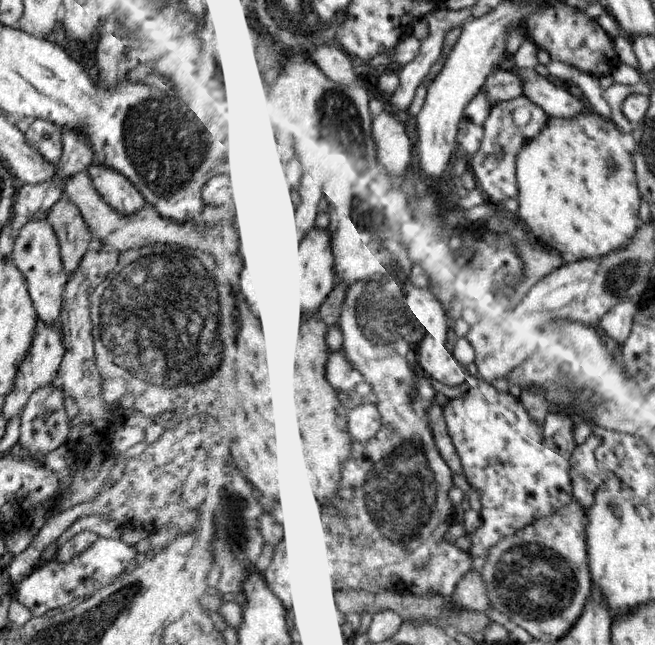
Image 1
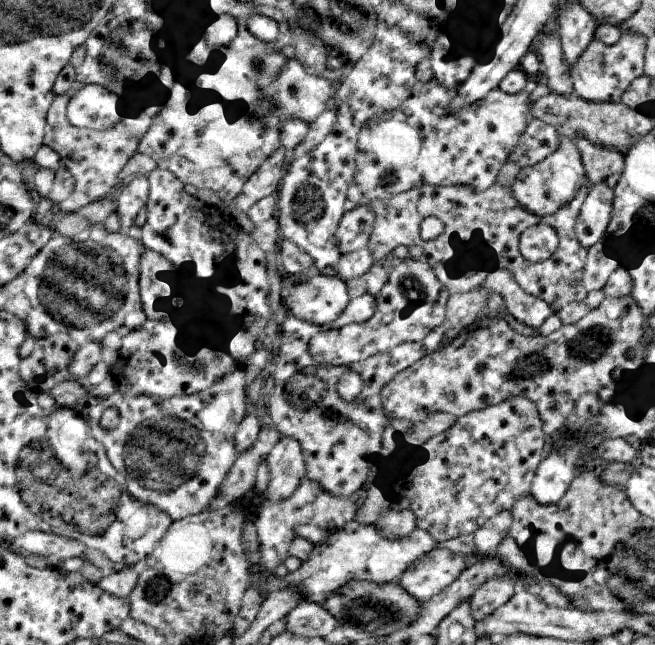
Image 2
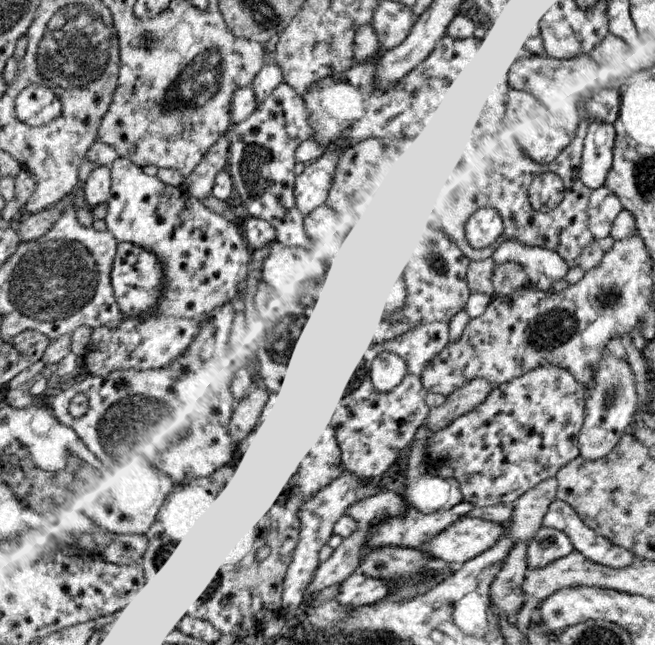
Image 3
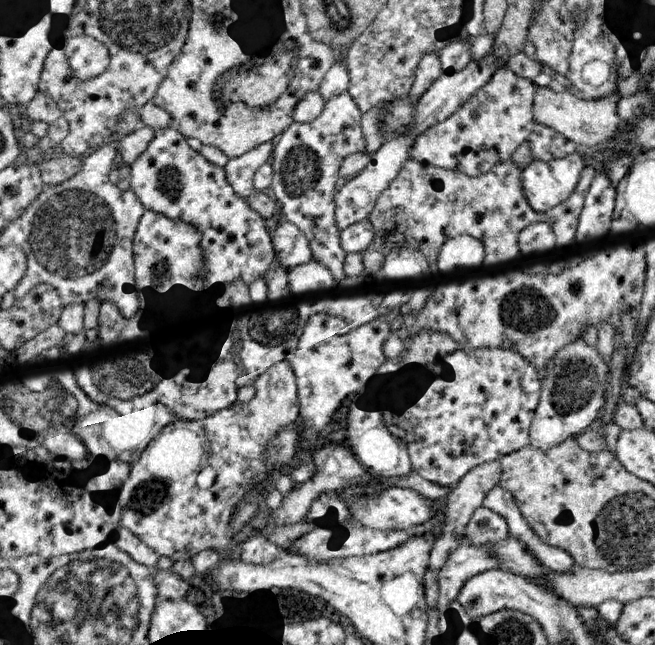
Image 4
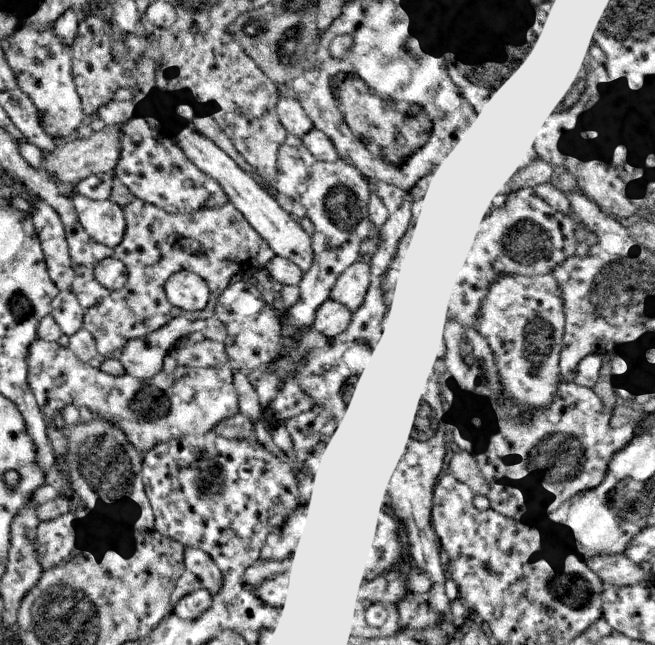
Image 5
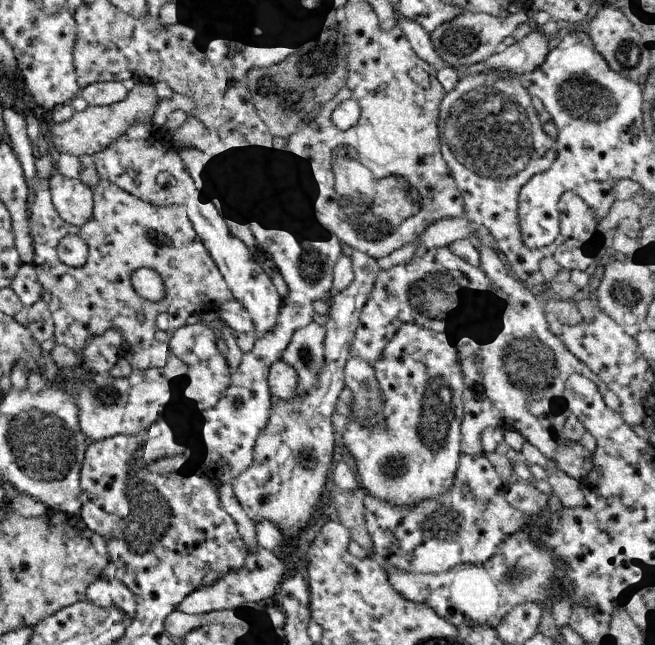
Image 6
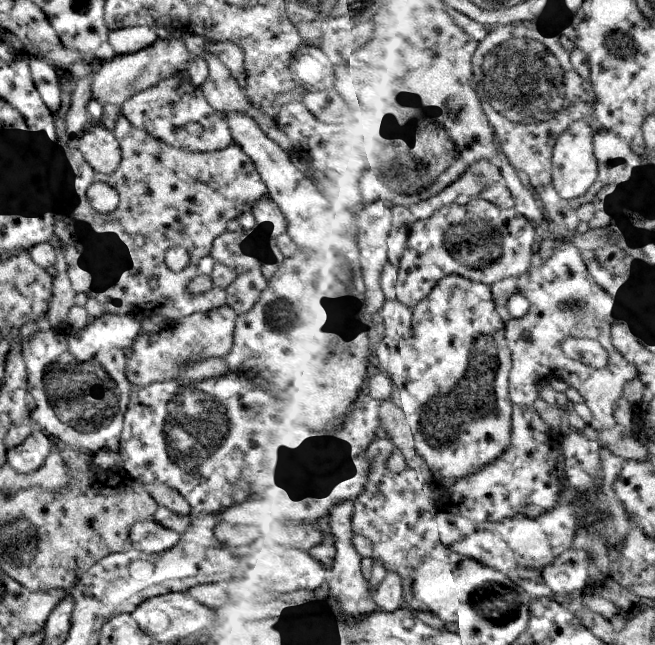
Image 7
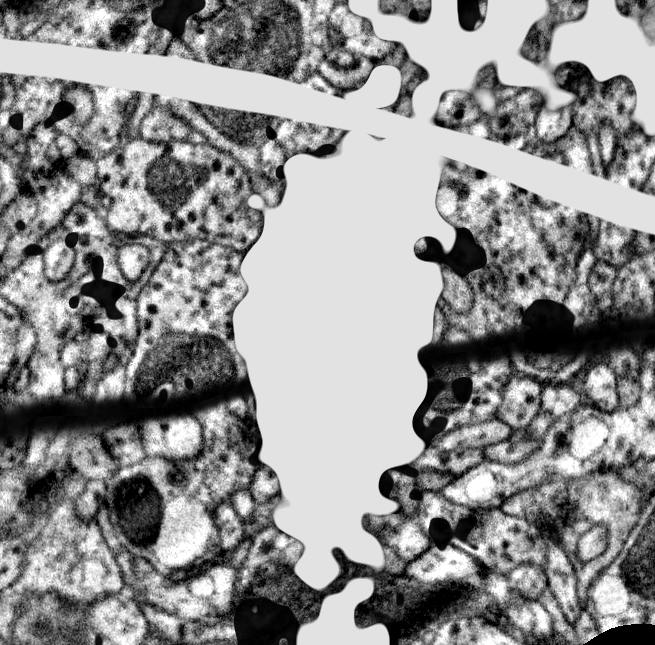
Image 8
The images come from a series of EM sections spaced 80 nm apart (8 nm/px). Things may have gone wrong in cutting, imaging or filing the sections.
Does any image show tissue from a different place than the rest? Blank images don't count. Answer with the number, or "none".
1

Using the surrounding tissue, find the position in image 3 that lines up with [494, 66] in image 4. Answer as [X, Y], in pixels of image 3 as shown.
[434, 32]

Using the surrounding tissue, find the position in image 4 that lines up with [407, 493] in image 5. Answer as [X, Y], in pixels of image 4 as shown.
[322, 379]

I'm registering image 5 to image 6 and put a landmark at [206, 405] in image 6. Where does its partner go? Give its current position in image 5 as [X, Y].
[255, 358]

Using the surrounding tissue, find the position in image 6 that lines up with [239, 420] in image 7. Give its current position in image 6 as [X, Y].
[191, 513]

